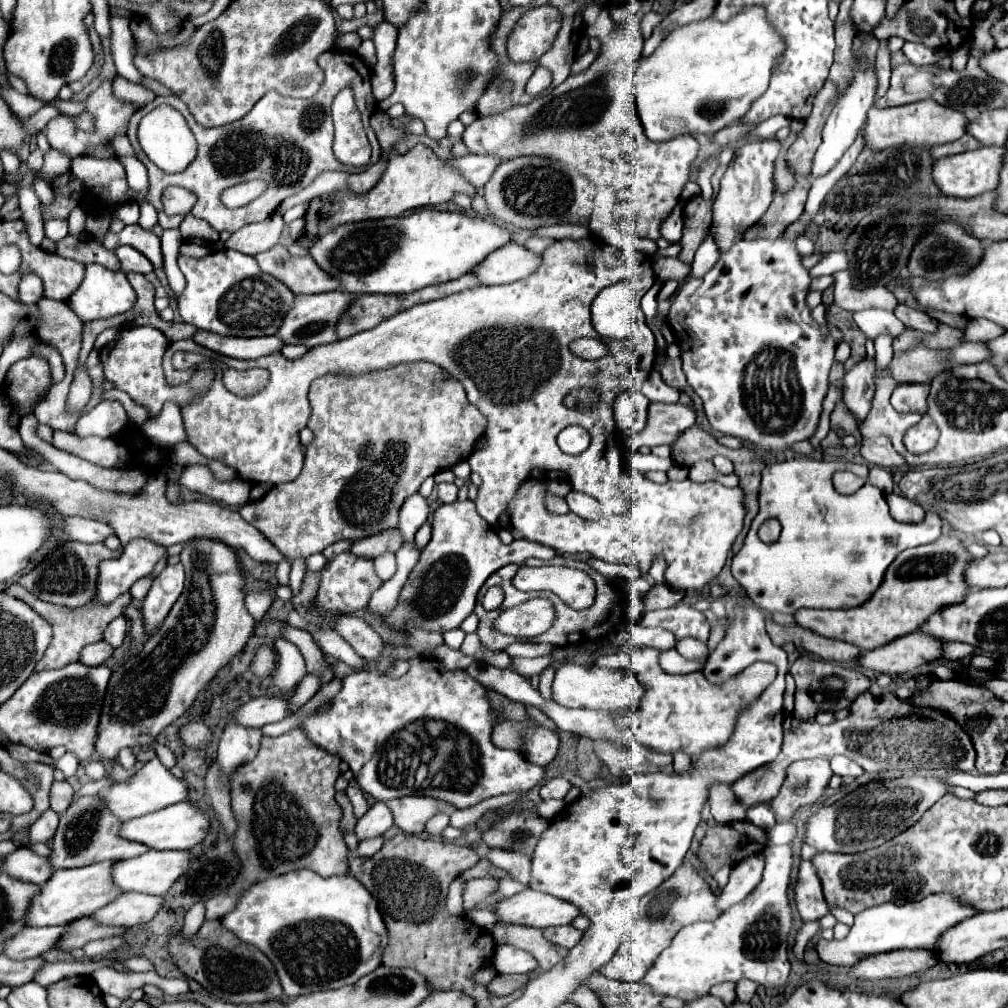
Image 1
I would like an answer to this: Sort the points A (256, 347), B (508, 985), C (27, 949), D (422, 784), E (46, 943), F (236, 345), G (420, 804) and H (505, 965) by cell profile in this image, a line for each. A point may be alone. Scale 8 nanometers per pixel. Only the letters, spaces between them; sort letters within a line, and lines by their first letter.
A F
B
C E
D
G
H

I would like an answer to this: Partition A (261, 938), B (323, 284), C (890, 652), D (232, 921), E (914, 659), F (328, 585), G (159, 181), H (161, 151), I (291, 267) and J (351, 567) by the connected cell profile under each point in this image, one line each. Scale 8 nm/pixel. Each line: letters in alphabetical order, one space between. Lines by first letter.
A D
B I
C E
F J
G
H

